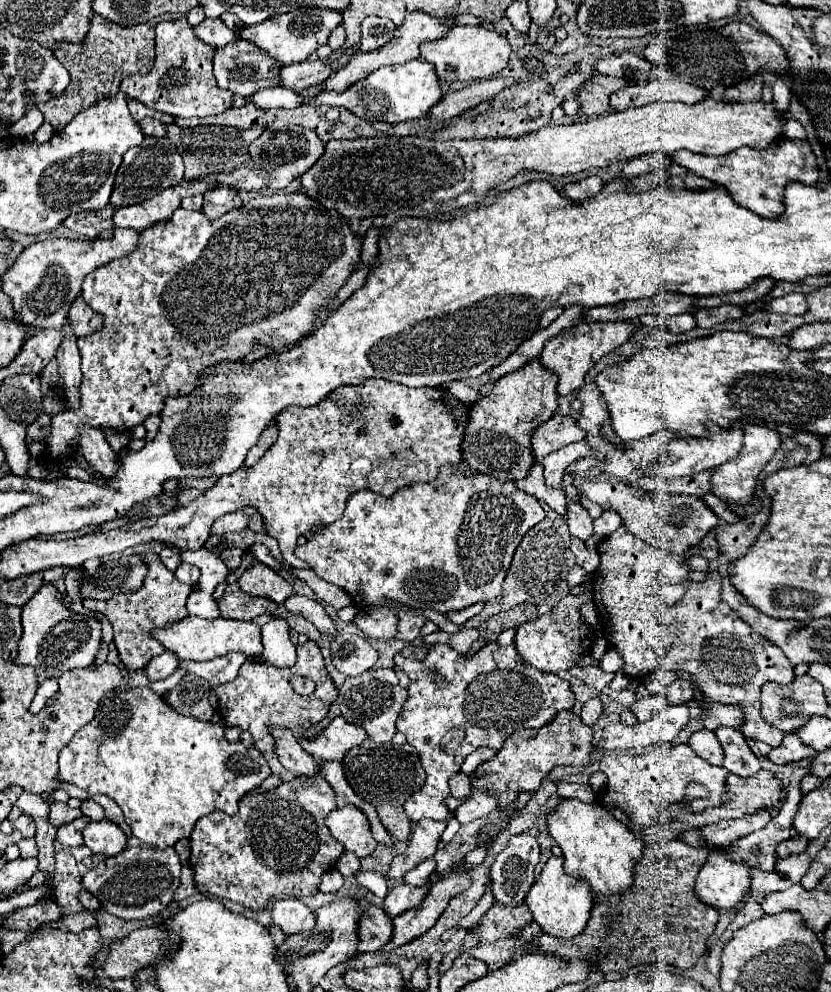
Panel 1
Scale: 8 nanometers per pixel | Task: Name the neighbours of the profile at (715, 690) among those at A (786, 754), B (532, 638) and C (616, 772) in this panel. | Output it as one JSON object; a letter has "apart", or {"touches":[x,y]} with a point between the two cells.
{"A":{"touches":[780,742]},"B":{"touches":[593,587]},"C":"apart"}

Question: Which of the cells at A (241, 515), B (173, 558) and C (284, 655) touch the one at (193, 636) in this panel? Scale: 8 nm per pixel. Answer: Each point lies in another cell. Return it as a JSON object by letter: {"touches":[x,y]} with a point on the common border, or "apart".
{"A":"apart","B":"apart","C":{"touches":[261,640]}}

